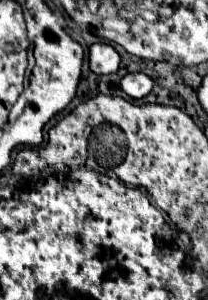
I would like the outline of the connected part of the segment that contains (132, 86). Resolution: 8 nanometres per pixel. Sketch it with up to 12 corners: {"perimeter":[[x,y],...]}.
{"perimeter":[[130,73],[118,85],[128,97],[142,99],[152,91],[152,79]]}

